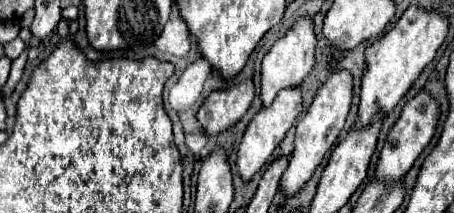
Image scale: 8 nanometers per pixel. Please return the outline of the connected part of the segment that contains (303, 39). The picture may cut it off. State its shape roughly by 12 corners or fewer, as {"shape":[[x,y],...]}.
{"shape":[[299,19],[263,57],[261,103],[313,69],[315,33]]}

